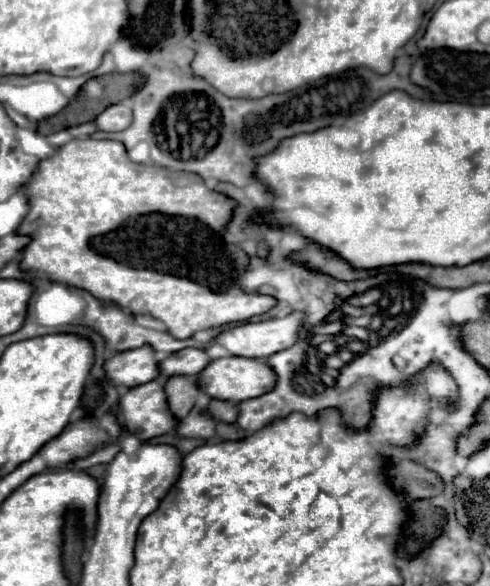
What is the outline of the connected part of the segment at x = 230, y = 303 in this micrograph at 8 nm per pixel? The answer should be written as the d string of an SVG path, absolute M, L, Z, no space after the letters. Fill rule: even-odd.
M87 138L87 140L69 140L67 144L63 144L53 156L45 158L39 162L37 170L33 172L33 178L29 178L29 182L25 182L23 186L23 194L29 200L29 212L23 218L23 222L19 224L19 234L21 236L29 236L29 244L21 250L21 258L19 258L19 268L23 272L29 270L37 270L41 274L47 276L47 280L57 282L57 284L65 284L65 286L73 286L79 290L87 290L91 292L97 300L103 302L113 302L121 308L131 308L129 312L133 316L141 316L147 314L159 322L163 322L167 326L167 332L173 338L191 338L193 334L201 332L201 330L211 330L211 328L219 328L225 324L233 324L233 322L243 322L249 320L251 316L259 316L263 312L267 312L269 308L273 308L277 304L275 298L271 296L261 296L261 294L245 294L239 290L237 284L237 274L243 272L249 264L249 254L245 254L239 246L235 244L225 244L223 242L223 232L225 232L225 224L231 218L231 210L235 208L235 202L229 200L227 196L219 194L219 192L209 192L209 188L205 186L205 182L197 176L197 174L183 174L181 172L169 172L161 166L141 166L141 164L133 164L127 158L125 146L117 140L95 140L95 138Z

